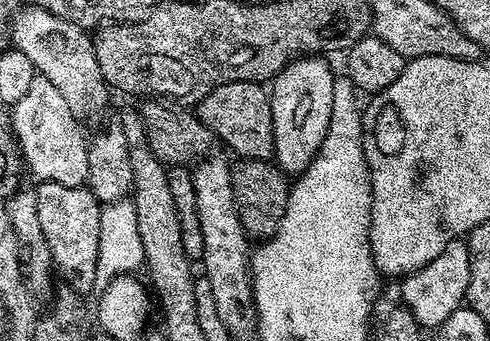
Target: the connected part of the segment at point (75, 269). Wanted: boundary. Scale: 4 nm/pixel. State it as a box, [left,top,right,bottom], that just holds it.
[35,181,101,294]

